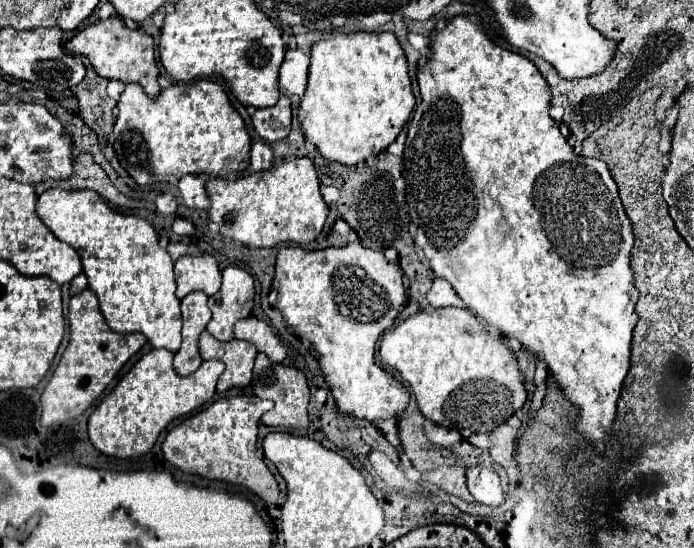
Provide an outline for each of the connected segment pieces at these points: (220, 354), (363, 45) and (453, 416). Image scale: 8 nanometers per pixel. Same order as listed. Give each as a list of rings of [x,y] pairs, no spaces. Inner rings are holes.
[[[203,331],[199,339],[199,351],[203,359],[219,359],[225,363],[225,371],[217,381],[217,391],[227,391],[231,387],[247,387],[251,383],[253,361],[257,355],[255,345],[239,339],[227,343],[217,341],[211,333]]]
[[[355,31],[343,35],[327,35],[313,43],[309,81],[305,95],[301,97],[301,109],[305,111],[301,129],[325,159],[339,161],[343,165],[357,165],[359,161],[365,161],[367,157],[385,151],[387,145],[395,141],[401,127],[407,123],[413,105],[415,97],[411,93],[409,65],[403,49],[397,43],[397,37],[391,31]]]
[[[443,307],[433,311],[419,311],[407,317],[403,323],[383,333],[379,345],[381,361],[401,373],[401,377],[411,385],[421,413],[435,425],[447,429],[461,429],[467,433],[491,431],[499,423],[507,421],[517,409],[523,407],[527,391],[521,383],[517,357],[507,347],[503,339],[491,339],[489,333],[479,325],[475,315],[461,307]]]

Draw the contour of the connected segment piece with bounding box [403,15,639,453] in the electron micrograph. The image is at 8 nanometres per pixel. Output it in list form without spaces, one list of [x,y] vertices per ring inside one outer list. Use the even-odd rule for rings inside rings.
[[[459,15],[451,19],[447,27],[443,31],[435,31],[431,39],[433,39],[433,55],[427,61],[427,65],[419,67],[417,71],[423,103],[417,107],[413,121],[409,123],[409,133],[403,153],[403,179],[407,183],[405,187],[407,205],[411,223],[417,227],[415,245],[423,249],[423,255],[429,261],[431,271],[453,285],[455,293],[463,299],[463,303],[477,315],[477,319],[485,327],[497,329],[507,339],[517,339],[527,353],[547,363],[547,371],[555,379],[555,385],[579,411],[575,419],[577,433],[581,433],[587,443],[591,443],[599,453],[603,453],[607,429],[611,429],[613,425],[621,385],[629,371],[633,327],[637,325],[639,319],[635,313],[635,303],[639,299],[639,293],[633,283],[633,269],[631,269],[633,233],[617,185],[605,161],[573,153],[573,147],[561,135],[559,125],[549,117],[551,91],[545,79],[539,75],[537,67],[529,59],[493,45],[483,33],[479,19],[475,15]]]

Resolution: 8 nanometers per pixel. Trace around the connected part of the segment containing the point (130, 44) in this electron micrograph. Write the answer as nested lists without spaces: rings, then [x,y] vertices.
[[[109,17],[109,19],[101,19],[93,25],[87,25],[85,29],[77,31],[67,43],[65,43],[69,53],[75,55],[87,55],[93,69],[97,71],[97,75],[105,77],[105,79],[119,79],[123,83],[139,83],[145,93],[155,99],[155,95],[159,95],[161,87],[157,83],[159,77],[159,69],[155,63],[155,49],[153,49],[153,37],[141,31],[133,31],[129,29],[121,19],[117,17]]]

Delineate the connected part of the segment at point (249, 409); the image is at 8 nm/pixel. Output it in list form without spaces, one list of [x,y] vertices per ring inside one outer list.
[[[237,395],[219,399],[207,409],[175,425],[163,441],[163,457],[185,473],[197,473],[207,479],[221,479],[245,485],[265,503],[277,503],[279,487],[263,459],[257,457],[257,427],[261,415],[273,407],[271,401],[255,395]]]

